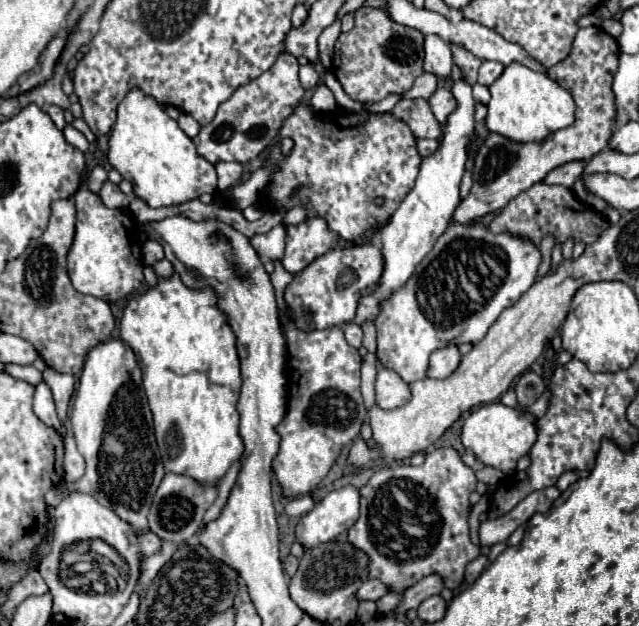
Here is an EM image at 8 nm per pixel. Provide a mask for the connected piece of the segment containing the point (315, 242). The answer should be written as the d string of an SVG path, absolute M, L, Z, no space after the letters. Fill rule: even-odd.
M322 216L306 218L296 226L286 226L286 252L282 264L288 272L298 274L318 256L334 250L340 236L332 232Z

